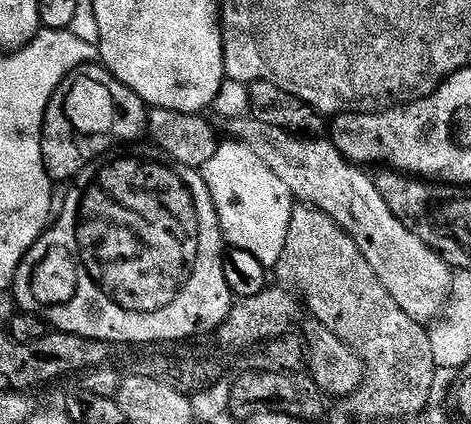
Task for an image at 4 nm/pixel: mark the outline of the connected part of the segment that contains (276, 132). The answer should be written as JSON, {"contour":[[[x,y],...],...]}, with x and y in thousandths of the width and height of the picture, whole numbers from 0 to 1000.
{"contour":[[[533,274],[488,281],[484,307],[499,333],[531,349],[531,358],[539,358],[539,368],[548,368],[548,377],[556,377],[565,396],[573,396],[582,415],[607,434],[622,469],[673,486],[745,557],[769,604],[777,604],[786,632],[794,632],[803,660],[811,660],[862,745],[894,764],[936,748],[960,691],[962,630],[941,618],[879,545],[858,535],[837,500],[828,500],[796,427],[779,420],[762,389],[724,368],[703,333],[616,316],[609,307],[556,292]]]}

